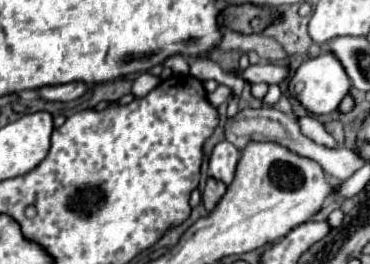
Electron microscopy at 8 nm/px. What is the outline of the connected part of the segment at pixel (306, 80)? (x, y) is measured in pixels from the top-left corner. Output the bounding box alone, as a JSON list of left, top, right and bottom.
[289,52,351,116]

